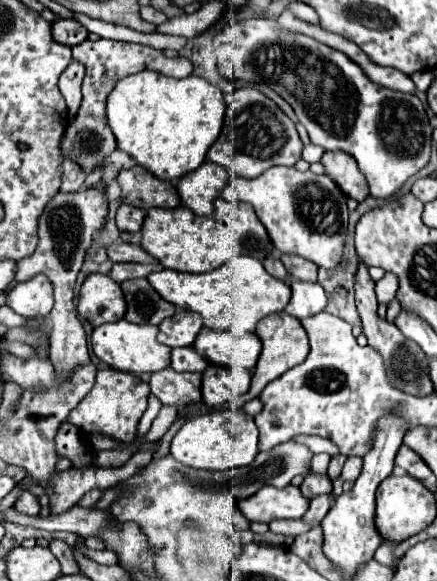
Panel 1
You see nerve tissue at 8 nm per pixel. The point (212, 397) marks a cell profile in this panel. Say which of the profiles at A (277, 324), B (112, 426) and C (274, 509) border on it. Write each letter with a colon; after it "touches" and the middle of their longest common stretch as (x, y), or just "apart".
A: touches (242, 394)
B: apart
C: apart

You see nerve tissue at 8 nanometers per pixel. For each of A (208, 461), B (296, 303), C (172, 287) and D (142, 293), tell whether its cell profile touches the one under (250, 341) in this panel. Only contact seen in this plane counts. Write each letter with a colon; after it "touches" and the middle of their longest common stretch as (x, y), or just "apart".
A: apart
B: apart
C: touches (228, 330)
D: apart

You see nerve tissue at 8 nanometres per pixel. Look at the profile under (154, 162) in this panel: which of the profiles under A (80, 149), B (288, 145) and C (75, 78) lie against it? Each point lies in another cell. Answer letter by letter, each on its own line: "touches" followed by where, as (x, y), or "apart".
A: touches (123, 78)
B: touches (221, 125)
C: apart

